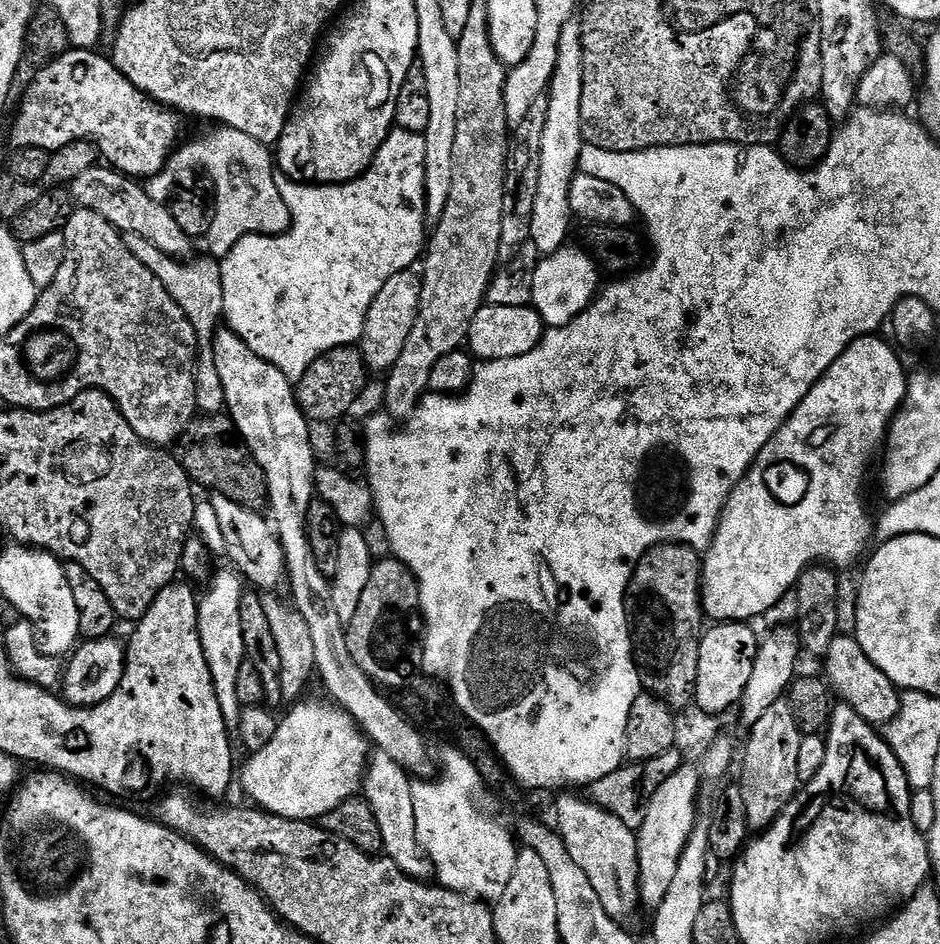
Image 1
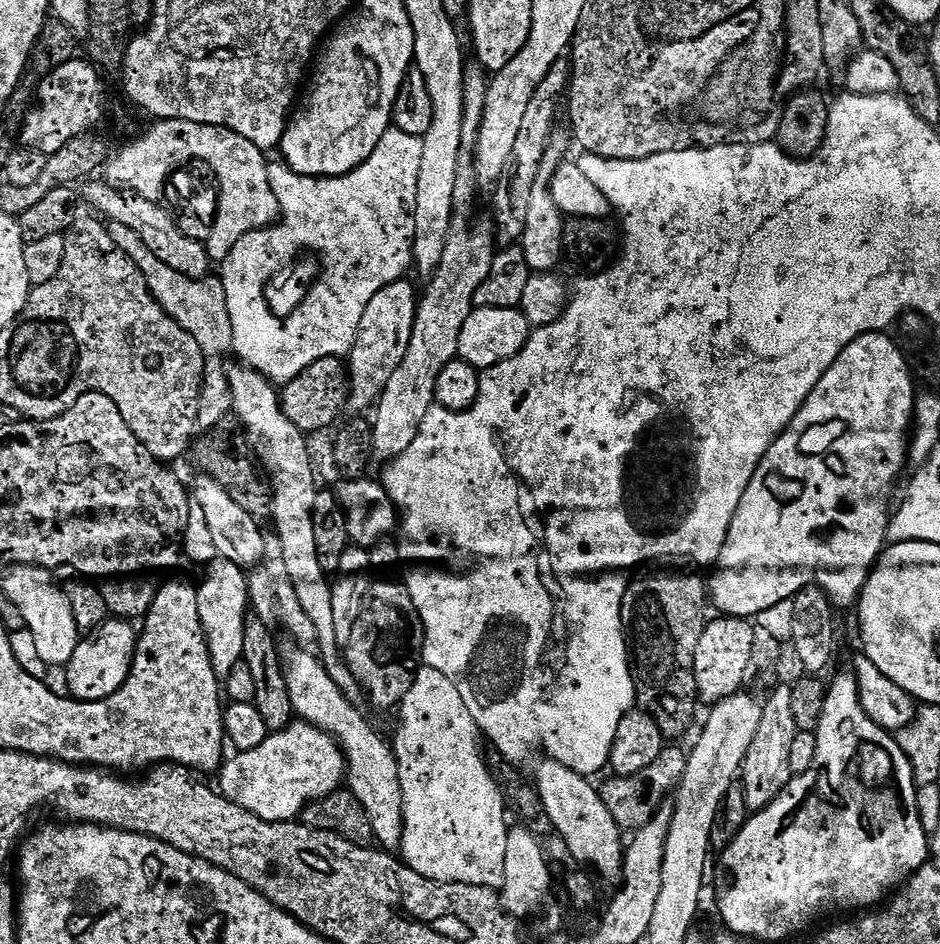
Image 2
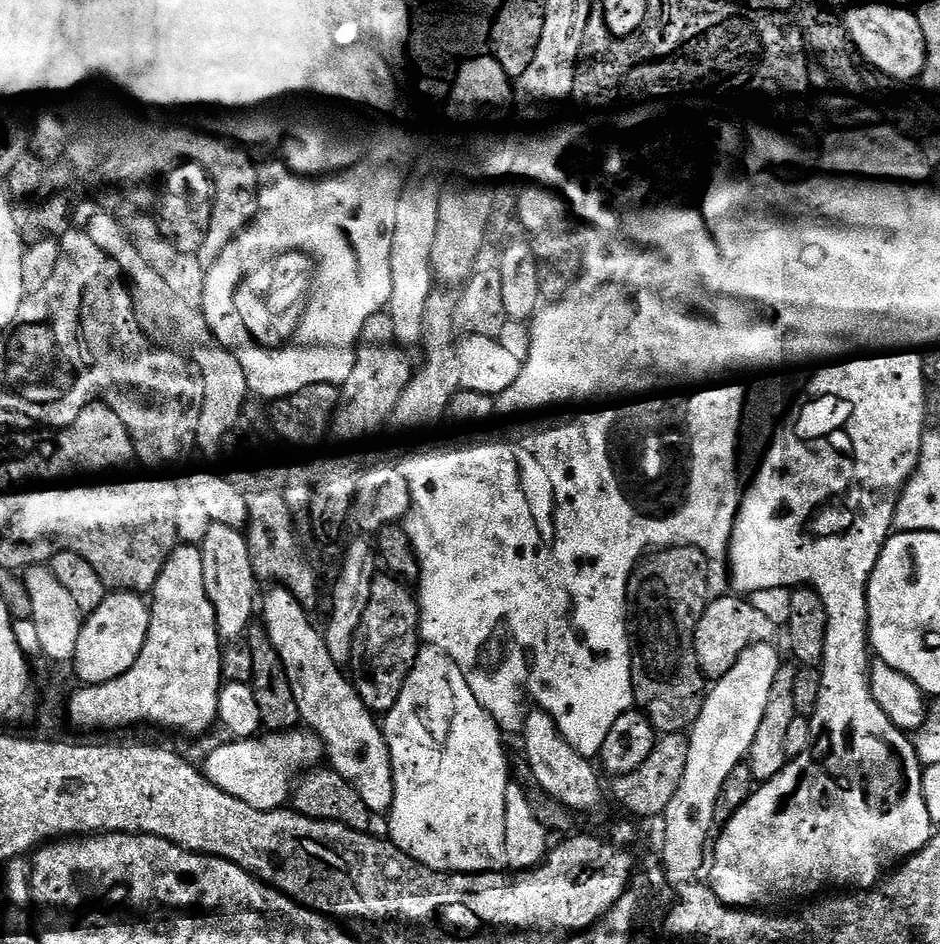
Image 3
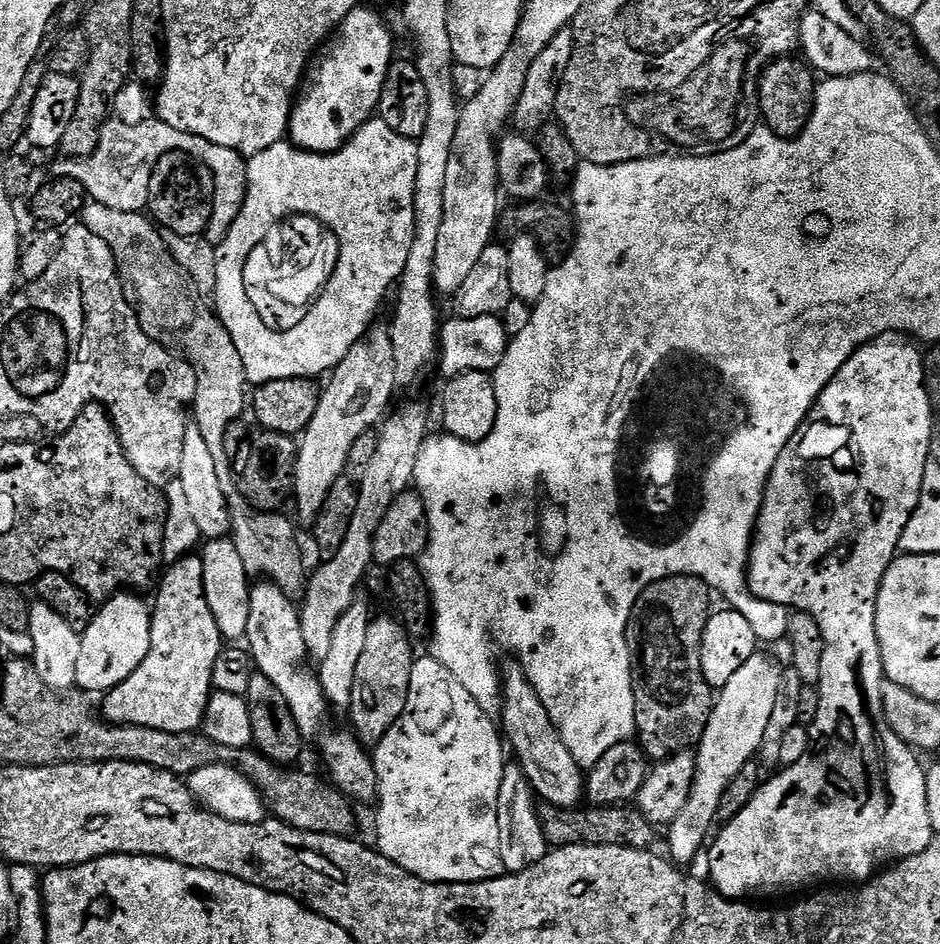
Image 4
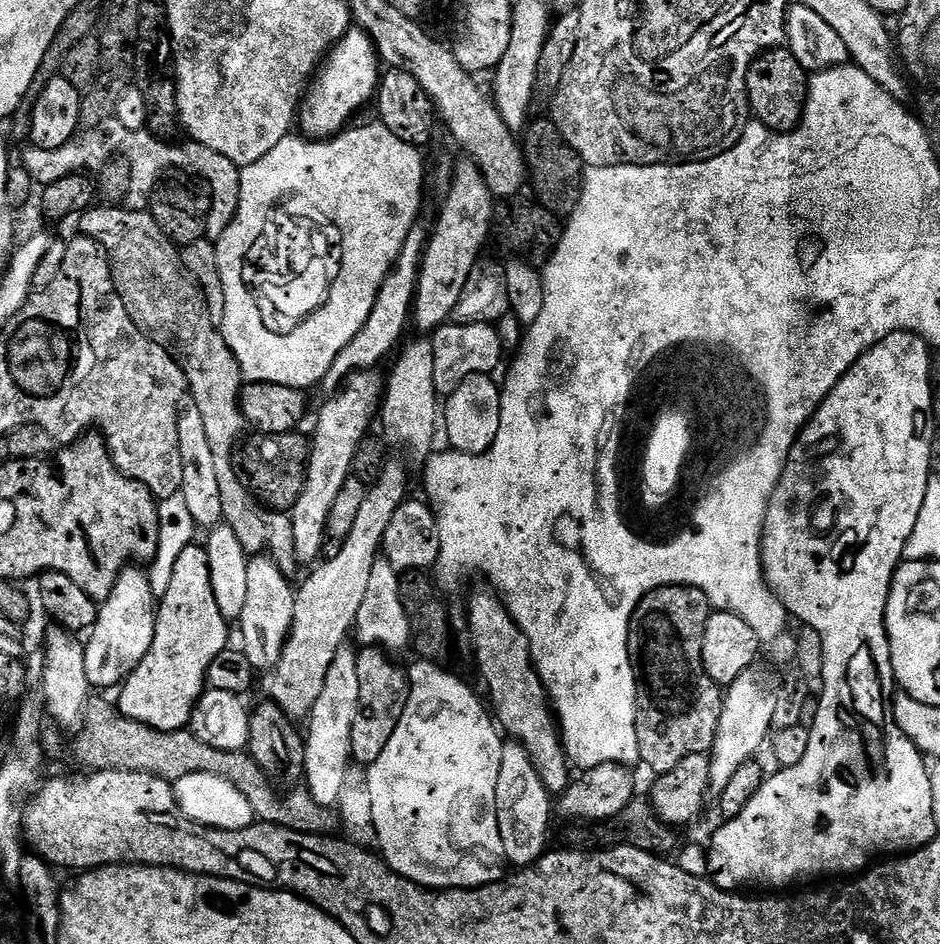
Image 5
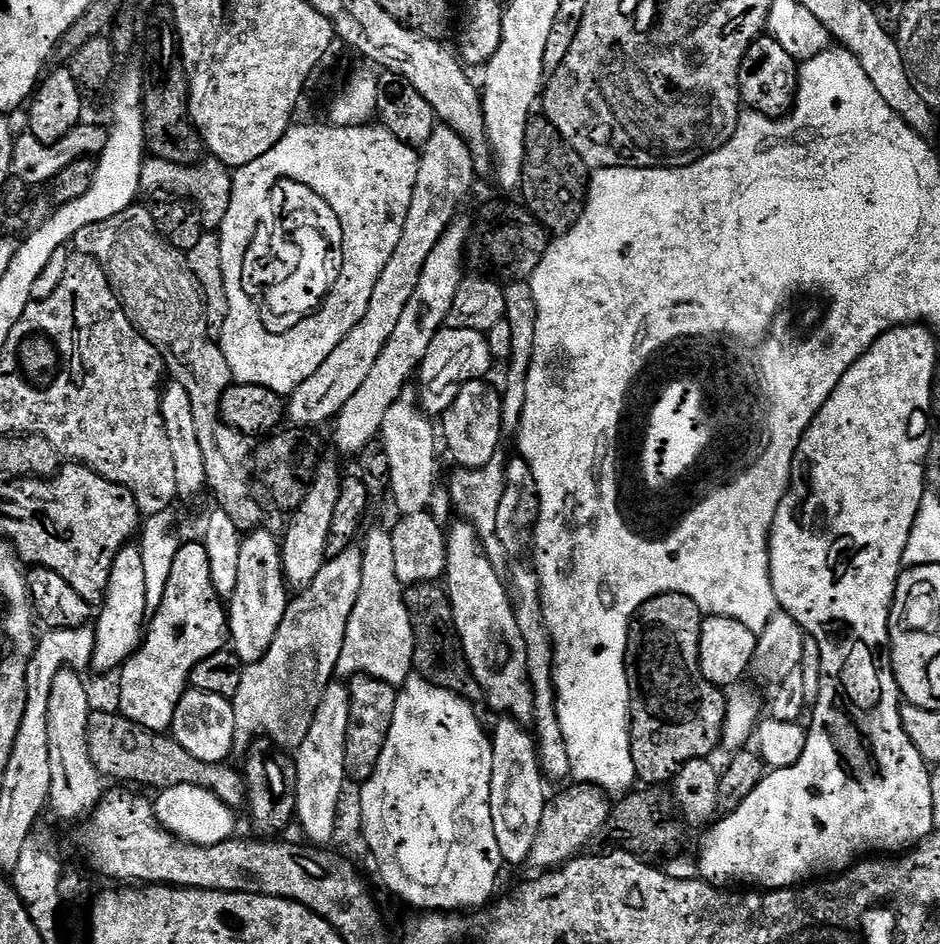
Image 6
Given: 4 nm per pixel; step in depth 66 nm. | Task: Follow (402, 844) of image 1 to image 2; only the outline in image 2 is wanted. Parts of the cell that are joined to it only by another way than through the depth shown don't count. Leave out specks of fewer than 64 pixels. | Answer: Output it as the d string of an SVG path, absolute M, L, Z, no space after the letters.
M292 646L282 656L285 673L288 677L292 711L305 724L313 724L327 732L344 752L346 784L354 798L360 800L366 810L370 826L373 828L375 843L384 850L400 847L404 815L402 814L402 786L398 782L398 762L393 745L388 744L368 725L361 709L352 704L334 684L334 679L324 668L319 655Z

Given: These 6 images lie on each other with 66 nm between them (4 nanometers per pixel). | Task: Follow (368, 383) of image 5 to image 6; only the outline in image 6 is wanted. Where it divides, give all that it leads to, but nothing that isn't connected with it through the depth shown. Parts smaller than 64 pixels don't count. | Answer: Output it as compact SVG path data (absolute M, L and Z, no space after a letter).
M321 459L314 482L310 486L310 494L306 494L306 502L291 513L292 520L283 529L280 545L280 561L284 567L284 579L293 589L303 590L318 578L318 570L322 570L325 560L329 559L328 539L330 538L330 521L334 518L334 505L338 502L338 490L342 479L342 471L334 461Z

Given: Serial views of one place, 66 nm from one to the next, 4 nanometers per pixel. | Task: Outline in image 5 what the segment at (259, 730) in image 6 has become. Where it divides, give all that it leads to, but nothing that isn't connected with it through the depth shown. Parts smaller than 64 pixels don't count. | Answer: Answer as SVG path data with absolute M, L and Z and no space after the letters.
M385 463L379 476L375 477L374 483L369 487L366 498L362 501L358 518L354 521L350 535L346 538L346 546L338 550L338 558L330 558L317 563L309 571L313 572L305 578L304 585L295 589L296 601L294 602L292 629L288 640L284 643L282 654L278 658L274 674L265 675L268 677L264 680L264 692L268 695L265 697L271 703L277 704L293 722L304 722L311 716L314 702L318 702L318 694L322 694L326 674L330 672L330 662L334 662L338 650L345 647L344 638L353 631L358 610L362 610L362 598L366 598L366 589L370 586L370 570L374 570L374 562L381 555L386 526L390 526L398 506L403 504L409 495L408 476L404 473L403 466L392 463Z

